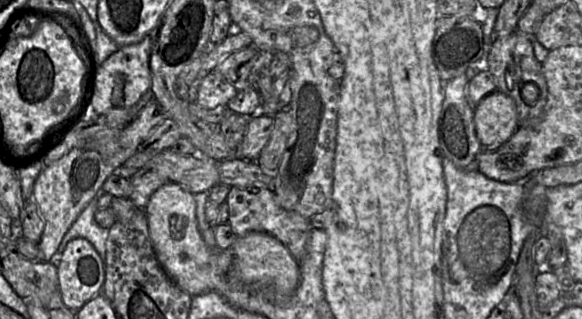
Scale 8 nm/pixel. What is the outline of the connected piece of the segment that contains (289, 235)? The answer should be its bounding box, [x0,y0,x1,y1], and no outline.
[226,185,313,262]

